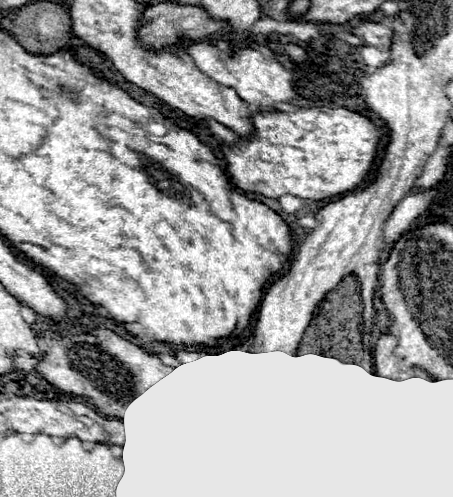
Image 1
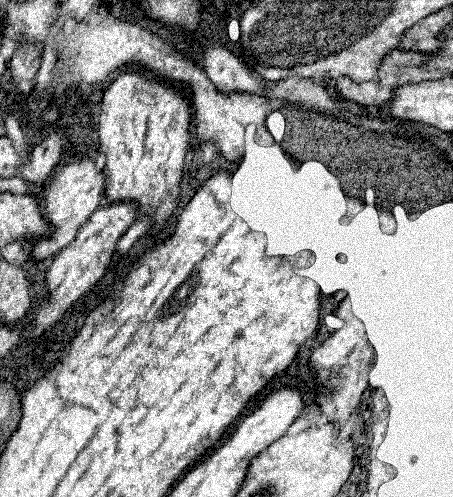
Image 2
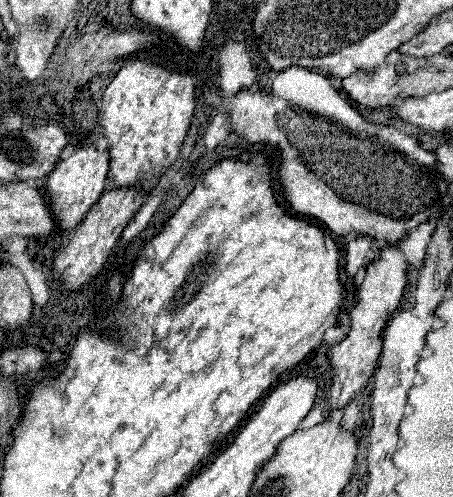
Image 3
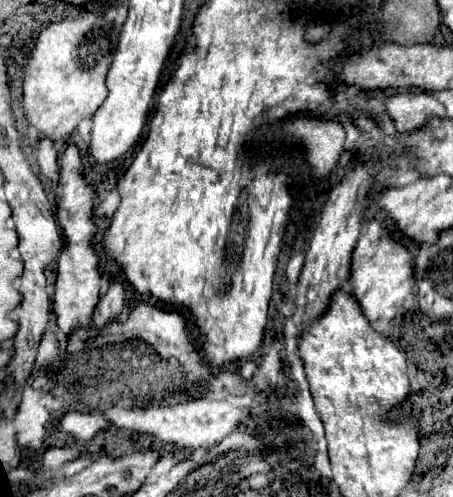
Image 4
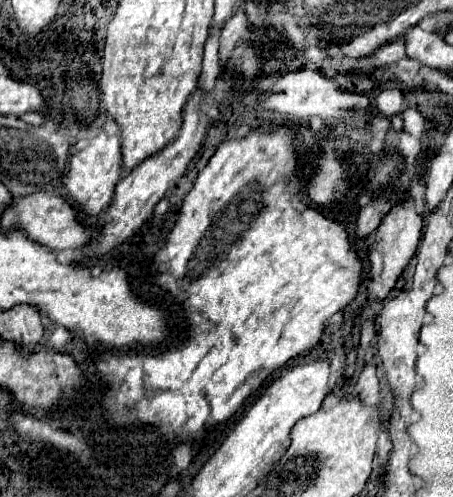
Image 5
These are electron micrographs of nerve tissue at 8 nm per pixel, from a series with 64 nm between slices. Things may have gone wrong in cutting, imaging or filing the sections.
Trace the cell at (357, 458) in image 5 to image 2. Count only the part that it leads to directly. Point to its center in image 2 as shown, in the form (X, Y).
(298, 477)

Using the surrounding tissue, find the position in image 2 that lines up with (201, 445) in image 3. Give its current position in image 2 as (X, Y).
(196, 441)

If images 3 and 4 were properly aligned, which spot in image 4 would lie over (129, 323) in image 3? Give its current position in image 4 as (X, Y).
(283, 146)

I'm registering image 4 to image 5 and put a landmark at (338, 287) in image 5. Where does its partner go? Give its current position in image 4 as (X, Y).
(115, 244)

